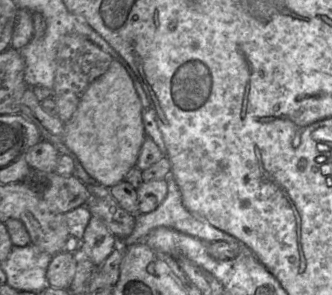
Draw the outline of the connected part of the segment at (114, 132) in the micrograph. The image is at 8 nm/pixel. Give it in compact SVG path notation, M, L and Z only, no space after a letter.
M113 59L108 70L88 86L81 98L77 110L71 119L64 123L63 142L78 157L82 166L90 176L96 179L99 184L111 188L121 181L124 181L129 170L136 166L145 138L146 132L142 119L142 105L140 99L125 68L117 60Z

